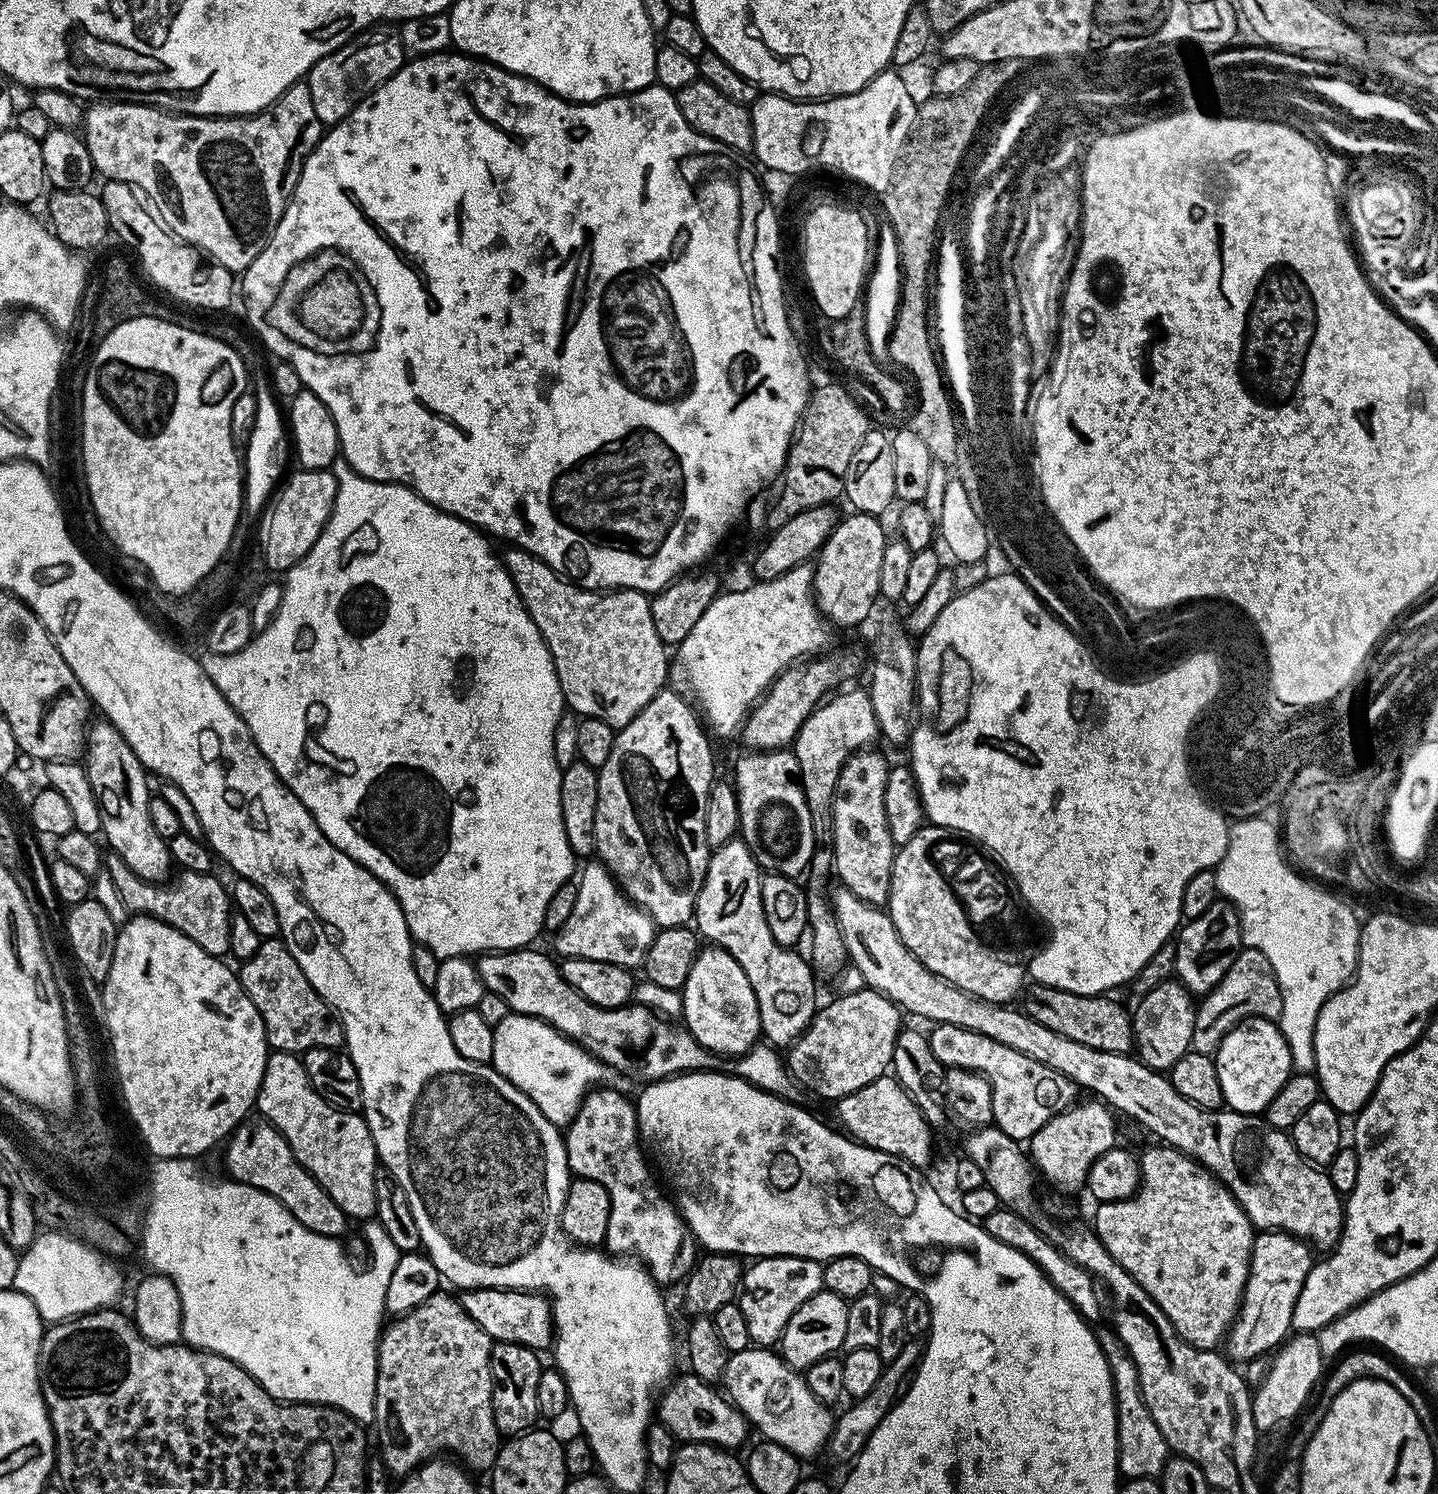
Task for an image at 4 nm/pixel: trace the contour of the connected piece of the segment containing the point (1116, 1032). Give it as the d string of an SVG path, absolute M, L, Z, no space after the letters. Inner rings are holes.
M1029 983L1022 992L1022 1011L1034 1022L1042 1022L1049 1030L1070 1038L1074 1042L1082 1042L1082 1046L1090 1046L1094 1050L1107 1052L1131 1053L1134 1048L1132 1017L1129 1009L1124 1009L1108 994L1099 996L1083 996L1070 994L1066 990L1048 988L1044 984Z

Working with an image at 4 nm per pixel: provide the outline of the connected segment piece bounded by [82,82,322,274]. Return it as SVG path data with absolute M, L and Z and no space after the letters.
M297 82L283 92L278 99L268 108L260 112L253 112L251 116L185 116L165 112L163 108L154 108L150 104L126 104L123 102L96 102L85 111L82 121L82 135L86 146L90 150L93 169L101 172L104 180L117 180L135 186L146 197L147 203L154 209L165 228L183 240L185 244L192 244L200 249L209 260L226 266L233 274L242 274L262 254L262 250L268 245L272 232L278 226L282 218L284 208L292 198L292 192L296 189L298 178L302 174L304 159L316 148L322 135L322 125L318 113L314 111L314 101L310 98L310 90L307 83Z

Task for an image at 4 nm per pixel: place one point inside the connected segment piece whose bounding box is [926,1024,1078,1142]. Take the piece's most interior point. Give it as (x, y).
(1025, 1095)

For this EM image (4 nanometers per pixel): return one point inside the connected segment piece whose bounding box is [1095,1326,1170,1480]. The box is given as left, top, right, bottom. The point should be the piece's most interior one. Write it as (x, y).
(1143, 1452)

